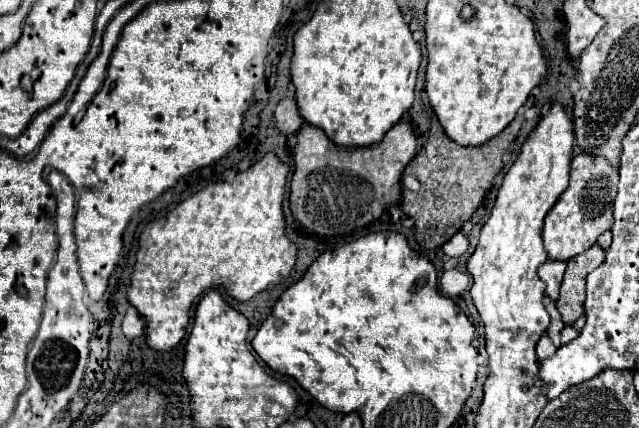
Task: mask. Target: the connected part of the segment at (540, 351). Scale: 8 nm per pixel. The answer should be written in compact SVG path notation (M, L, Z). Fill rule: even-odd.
M543 333L541 339L537 341L537 357L539 357L539 359L543 359L543 357L551 357L555 351L557 351L557 349L555 349L555 345L551 343L549 335Z

